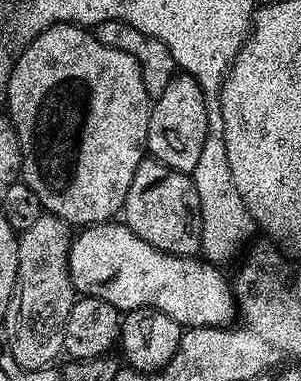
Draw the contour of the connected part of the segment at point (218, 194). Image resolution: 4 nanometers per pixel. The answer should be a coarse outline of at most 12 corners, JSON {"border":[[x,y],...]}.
{"border":[[219,109],[190,174],[200,251],[224,265],[254,232],[226,157]]}

